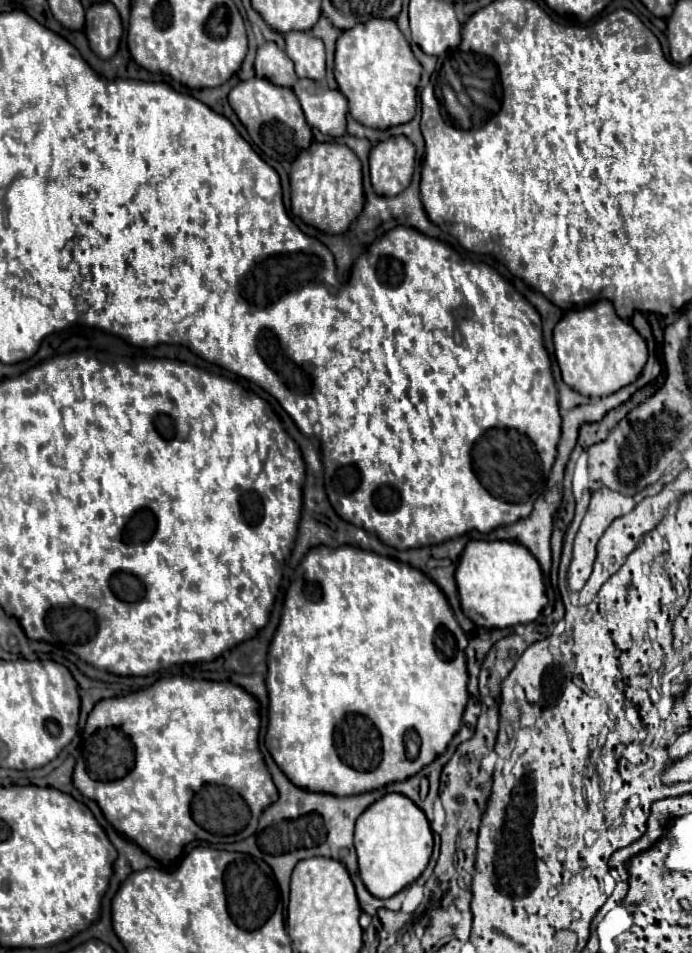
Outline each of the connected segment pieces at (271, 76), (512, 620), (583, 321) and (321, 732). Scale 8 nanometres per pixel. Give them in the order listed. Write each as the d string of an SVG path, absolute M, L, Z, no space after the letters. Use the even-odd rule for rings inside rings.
M265 42L257 50L255 58L255 74L259 78L267 78L269 82L277 86L293 86L295 84L295 70L291 58L275 44L275 42Z
M471 540L455 572L463 612L483 628L511 628L533 622L547 604L543 574L535 556L517 542Z
M609 300L583 310L567 312L553 330L555 356L567 386L583 396L607 396L637 380L647 362L647 344L641 334L623 322Z
M319 546L301 564L303 564L301 566L303 578L295 578L295 582L287 590L281 622L271 640L269 656L267 656L269 670L267 670L265 682L269 690L269 726L265 734L265 746L269 754L283 770L283 774L287 774L291 782L295 782L295 786L303 786L303 790L319 790L319 794L335 794L335 796L363 794L363 792L383 788L391 782L401 782L411 778L413 774L417 774L421 768L431 764L437 756L441 756L447 750L447 744L461 728L463 710L469 698L467 664L465 664L467 638L459 628L445 594L421 570L405 562L379 556L375 552L367 552L355 546L341 546L337 550ZM407 730L413 730L421 740L419 754L413 760L407 756L407 746L403 742L403 736L407 734Z

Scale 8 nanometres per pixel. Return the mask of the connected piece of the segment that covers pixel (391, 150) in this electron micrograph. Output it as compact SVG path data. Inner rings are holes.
M405 136L379 142L369 156L371 184L379 196L397 196L411 184L415 146Z

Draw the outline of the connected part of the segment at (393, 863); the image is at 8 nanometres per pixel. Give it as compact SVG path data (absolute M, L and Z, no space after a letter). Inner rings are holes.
M387 794L357 818L355 850L359 874L367 890L375 898L391 898L415 882L427 868L433 850L433 832L425 814L407 796Z

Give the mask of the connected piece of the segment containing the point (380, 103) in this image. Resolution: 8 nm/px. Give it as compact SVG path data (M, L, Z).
M371 18L365 24L345 30L337 40L335 80L349 100L351 116L363 126L387 130L407 124L415 116L421 64L415 60L405 36L401 36L395 20Z

